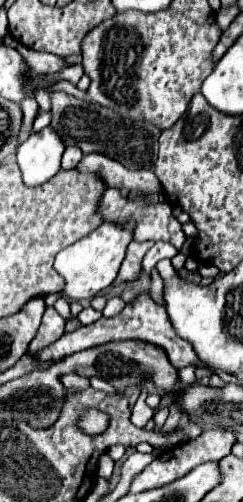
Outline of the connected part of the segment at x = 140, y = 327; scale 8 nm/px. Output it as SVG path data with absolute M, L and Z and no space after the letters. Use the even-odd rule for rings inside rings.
M140 293L130 305L124 307L124 311L120 315L116 315L108 321L96 321L92 325L86 325L86 327L80 327L72 333L62 335L62 339L58 339L58 343L52 343L50 347L46 347L46 351L42 351L42 355L36 355L36 359L62 359L70 353L78 353L78 351L84 351L84 349L90 349L96 345L104 345L108 341L120 341L120 339L142 339L142 341L150 341L154 345L160 345L176 369L182 369L190 363L202 367L202 363L198 363L198 355L190 347L190 343L182 341L176 335L170 319L166 315L166 309L162 305L154 303L154 299L148 293Z

